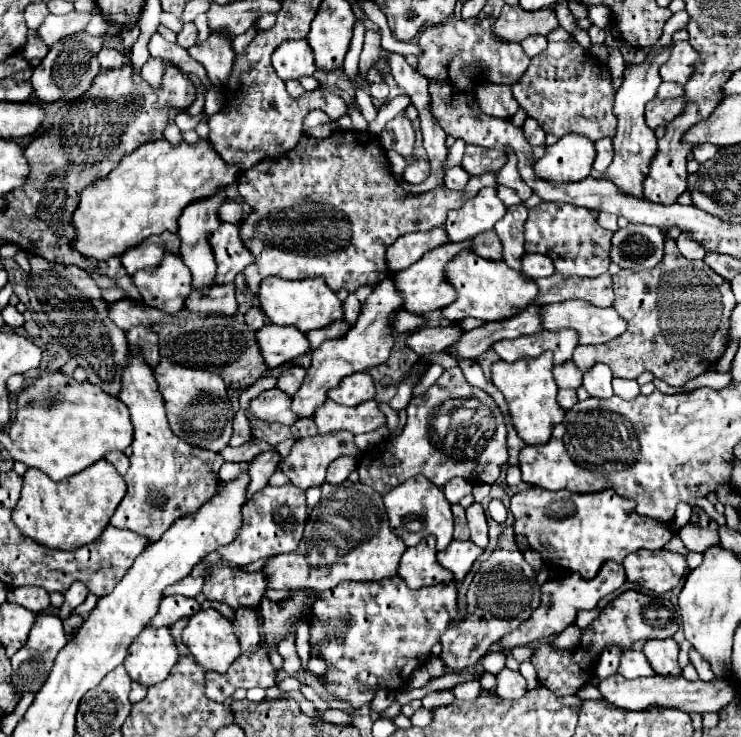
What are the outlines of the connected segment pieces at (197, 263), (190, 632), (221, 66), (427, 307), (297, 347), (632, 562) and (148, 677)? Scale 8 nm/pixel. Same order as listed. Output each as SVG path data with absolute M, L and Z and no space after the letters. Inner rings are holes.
M222 191L222 193L214 195L212 199L200 199L200 201L188 205L184 209L184 213L180 215L180 229L178 229L178 235L182 241L180 255L182 255L182 261L188 265L188 269L192 271L192 287L198 289L202 295L206 295L206 291L214 285L214 277L216 277L216 261L214 261L212 247L208 243L208 233L220 225L220 219L216 215L216 207L220 207L224 197L226 195Z
M206 609L198 611L188 619L188 625L182 631L182 643L188 647L190 655L196 659L196 663L204 671L216 671L216 673L226 673L228 667L234 663L234 659L240 655L240 645L234 635L234 623L232 619L222 617L216 609Z
M212 31L210 37L204 43L198 43L198 45L190 47L188 53L198 63L204 65L210 81L216 87L226 85L236 53L232 49L232 39L224 31Z
M470 241L468 243L446 243L442 247L436 247L424 253L422 259L416 261L414 265L398 271L394 275L394 285L396 285L396 291L402 295L402 309L414 315L426 315L426 313L432 313L436 309L444 309L446 305L450 305L456 299L456 291L452 291L452 285L446 283L444 267L456 253L464 249L472 249Z
M266 325L256 333L256 339L270 369L280 367L282 363L302 357L310 351L308 337L294 327Z
M636 551L624 559L630 583L662 595L674 589L686 571L686 559L672 551Z
M144 627L144 631L130 643L124 667L132 681L152 687L164 681L170 669L178 663L178 651L168 627Z

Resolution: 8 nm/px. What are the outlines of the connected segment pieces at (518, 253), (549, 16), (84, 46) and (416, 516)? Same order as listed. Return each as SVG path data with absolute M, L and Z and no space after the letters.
M514 205L508 209L504 219L496 223L496 233L502 241L502 259L512 267L514 271L522 271L520 259L524 255L524 223L526 223L528 211L524 205Z
M506 5L492 25L492 35L500 41L520 43L530 35L548 35L556 27L556 13L550 9L524 11L520 5Z
M80 31L76 35L68 35L54 43L50 47L50 53L42 59L42 63L34 69L32 75L32 87L34 87L34 97L42 103L56 103L56 101L70 101L82 95L84 91L90 89L94 77L100 73L100 63L98 63L98 53L102 49L104 35L88 35L86 31Z
M416 475L412 479L404 481L402 485L394 487L390 493L386 493L384 495L384 507L386 507L394 535L400 537L408 547L418 545L420 539L426 535L436 537L436 549L438 551L446 549L448 543L452 541L454 523L452 523L450 503L444 499L442 489L436 487L434 483L428 483L428 479L424 479L424 475Z

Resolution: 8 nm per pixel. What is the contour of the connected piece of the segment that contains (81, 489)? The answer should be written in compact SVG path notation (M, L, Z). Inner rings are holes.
M100 459L100 463L94 463L80 471L80 475L72 475L72 479L60 483L48 479L40 469L28 469L24 475L22 495L12 511L12 521L30 539L44 543L46 547L70 551L88 545L102 535L124 495L126 483L106 459Z

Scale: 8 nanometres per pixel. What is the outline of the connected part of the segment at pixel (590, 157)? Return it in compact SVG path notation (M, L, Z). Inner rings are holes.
M566 135L556 145L546 147L546 155L534 163L538 179L556 183L576 183L590 175L596 157L594 143L582 135Z

